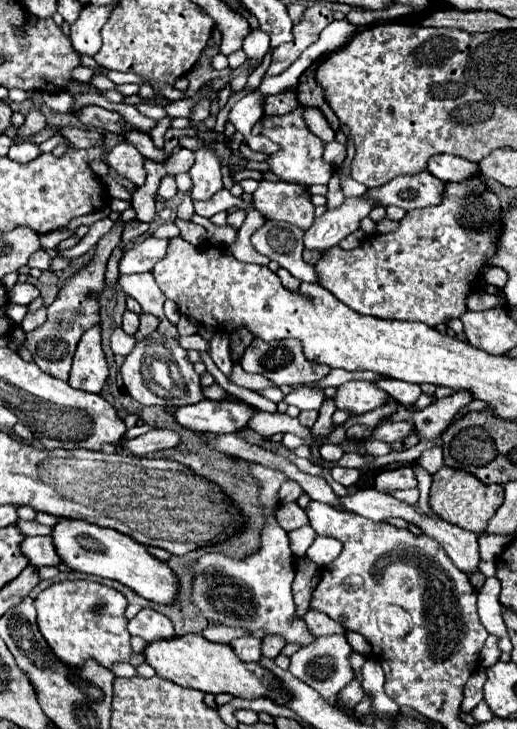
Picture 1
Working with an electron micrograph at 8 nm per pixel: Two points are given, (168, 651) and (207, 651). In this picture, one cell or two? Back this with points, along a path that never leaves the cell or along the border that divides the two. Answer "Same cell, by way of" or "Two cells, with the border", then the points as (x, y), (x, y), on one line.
Same cell, by way of (173, 652)

